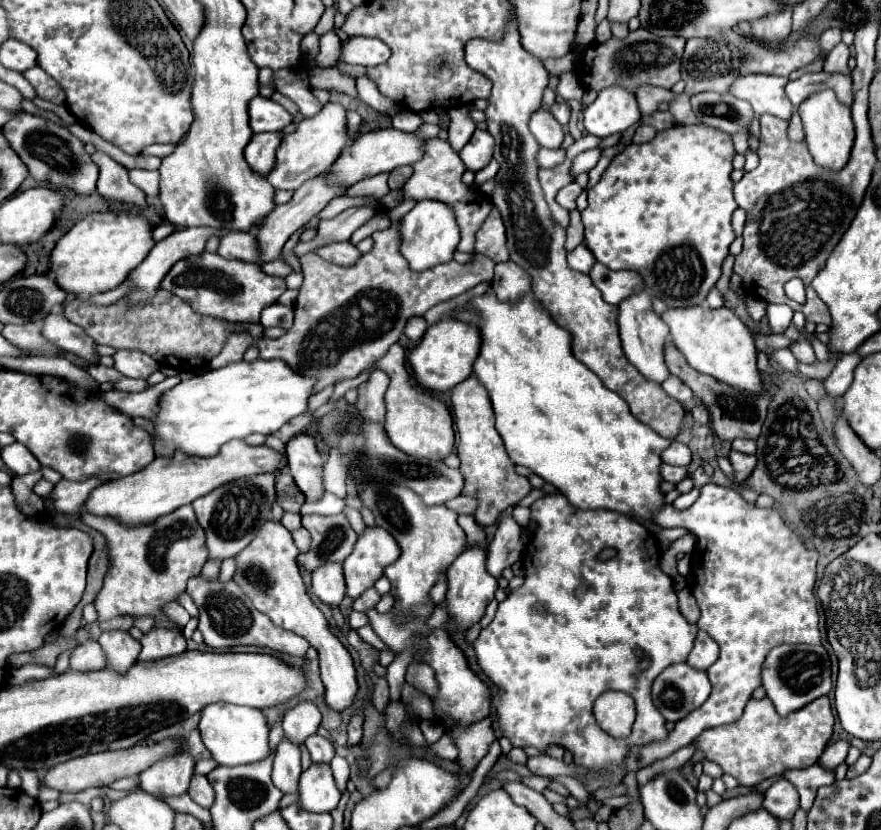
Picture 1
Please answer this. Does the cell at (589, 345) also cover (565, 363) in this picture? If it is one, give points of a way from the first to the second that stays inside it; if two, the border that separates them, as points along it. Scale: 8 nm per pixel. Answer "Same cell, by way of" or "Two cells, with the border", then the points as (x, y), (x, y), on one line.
Two cells, with the border (546, 310), (556, 325), (563, 327), (570, 333), (571, 350), (574, 357), (596, 373), (608, 389), (617, 393)

